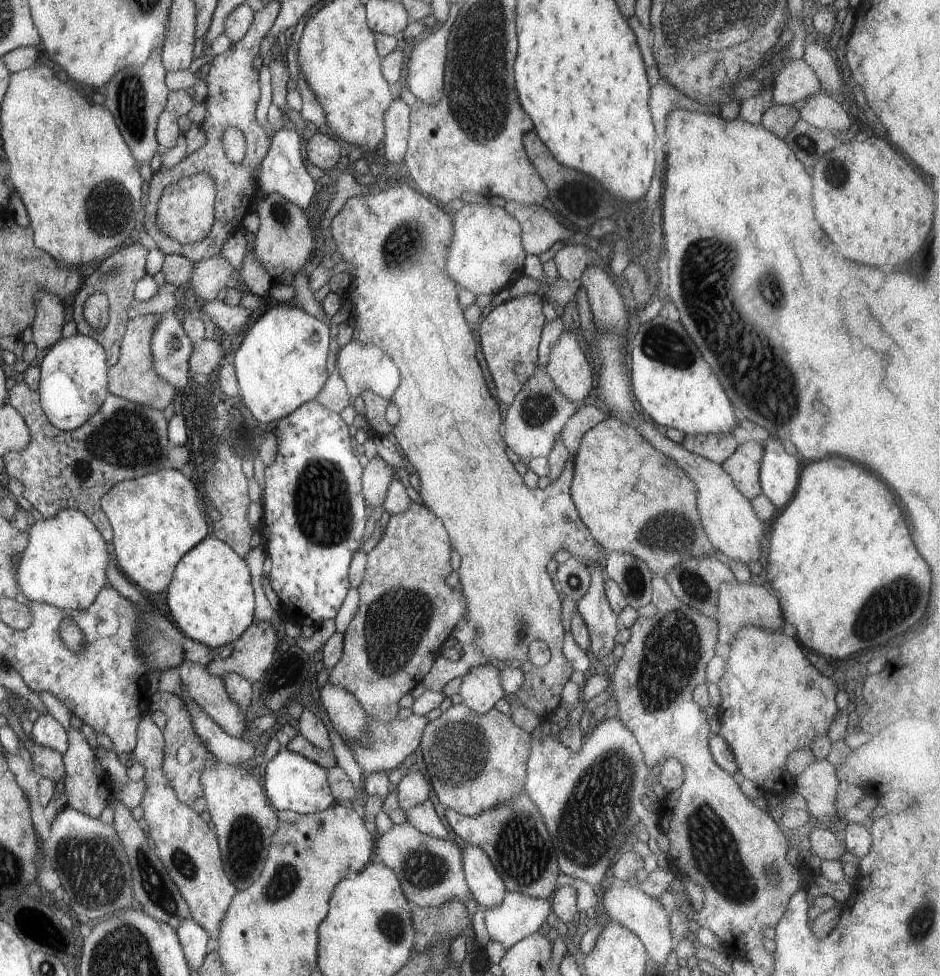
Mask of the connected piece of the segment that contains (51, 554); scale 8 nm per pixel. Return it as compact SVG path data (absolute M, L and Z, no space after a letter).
M63 509L27 528L27 546L16 566L17 590L30 601L60 609L86 609L107 584L107 545L95 525L81 511Z

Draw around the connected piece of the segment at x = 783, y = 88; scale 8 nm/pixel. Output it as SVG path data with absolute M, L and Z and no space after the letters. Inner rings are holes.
M791 59L771 82L771 104L792 105L806 96L822 91L813 69L801 59Z

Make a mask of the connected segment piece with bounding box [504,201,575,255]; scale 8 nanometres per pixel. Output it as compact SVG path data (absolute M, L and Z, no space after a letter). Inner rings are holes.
M506 201L504 209L520 224L520 241L526 254L541 254L557 240L572 240L575 233L565 228L542 206Z

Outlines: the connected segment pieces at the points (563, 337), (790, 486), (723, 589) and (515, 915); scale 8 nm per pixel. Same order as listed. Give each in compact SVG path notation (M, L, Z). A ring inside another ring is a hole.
M565 329L550 348L544 370L565 400L581 402L594 386L594 373L579 347L575 335Z
M768 437L761 444L764 448L758 474L761 493L775 508L781 508L794 495L800 464L795 456L785 452L781 440Z
M761 580L749 583L721 583L718 590L715 620L718 624L719 644L729 646L736 632L742 627L753 625L768 631L781 632L784 620L776 595Z
M506 892L496 907L484 908L488 938L508 949L527 935L535 933L549 914L549 908L548 899Z

